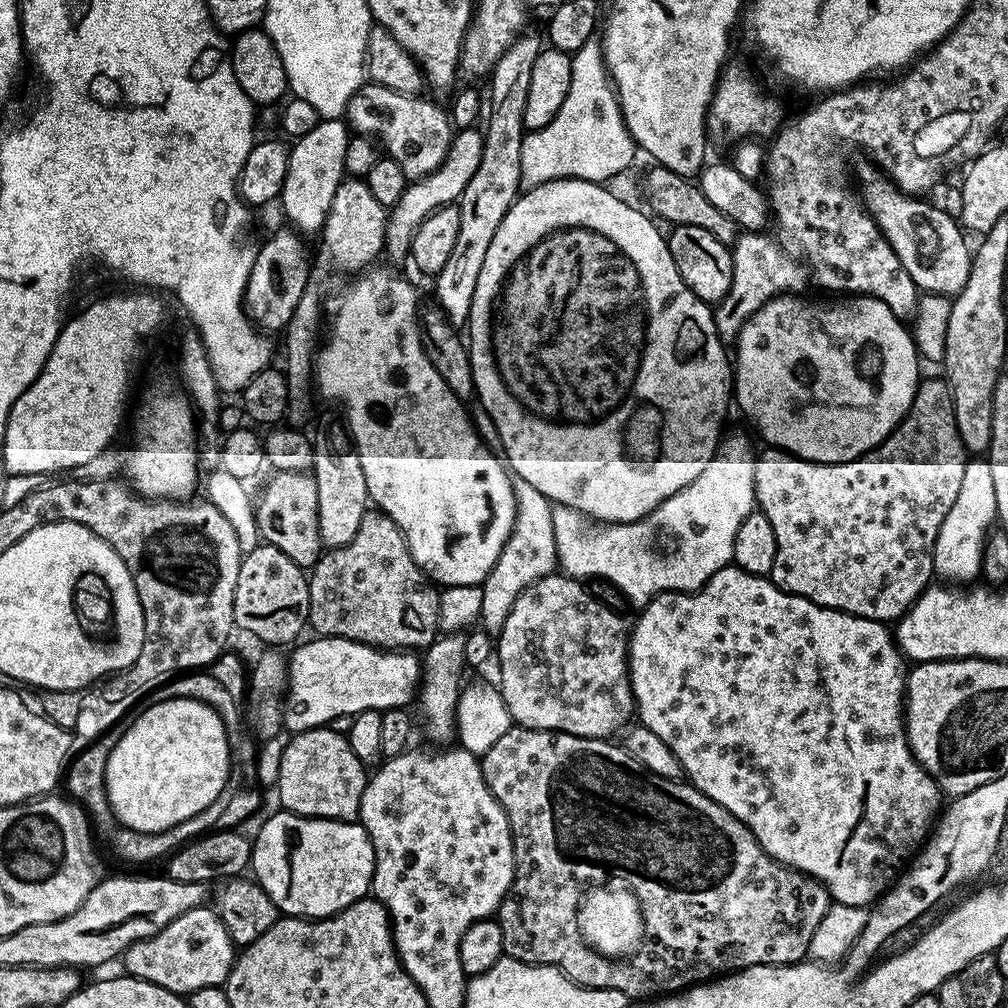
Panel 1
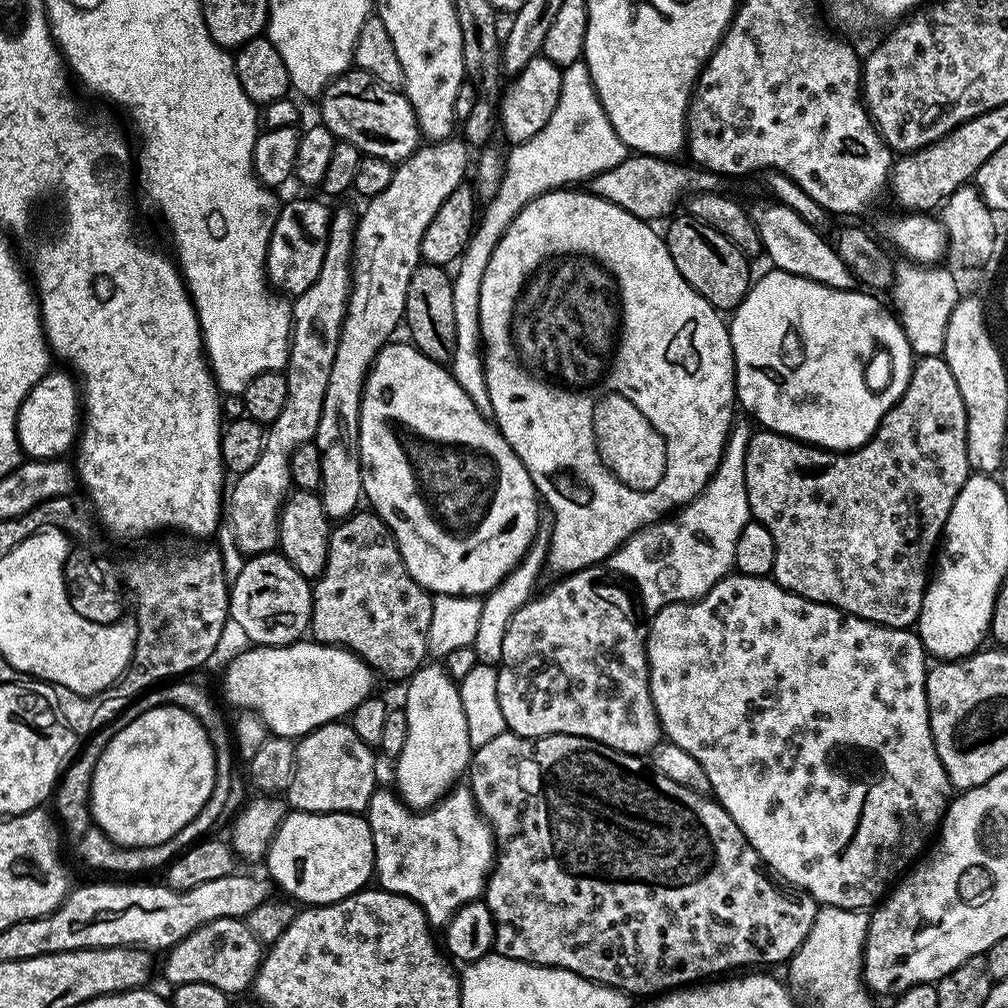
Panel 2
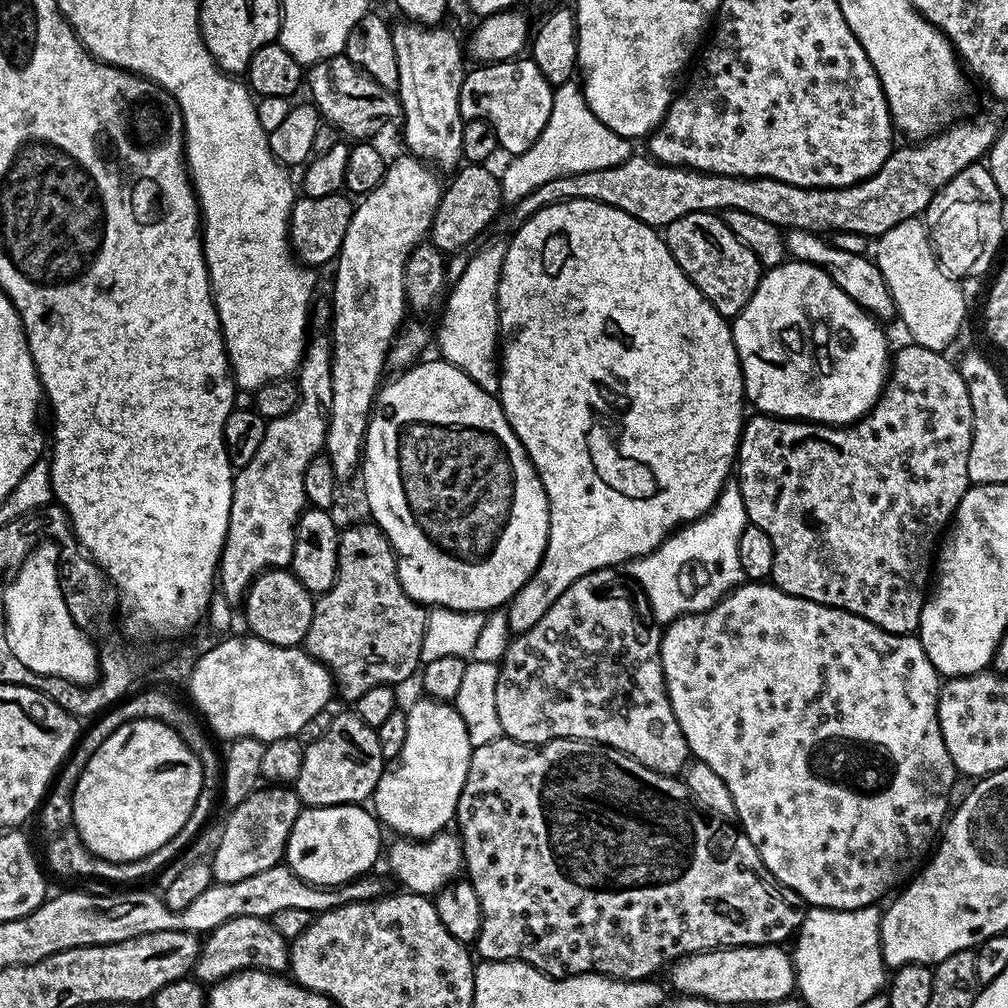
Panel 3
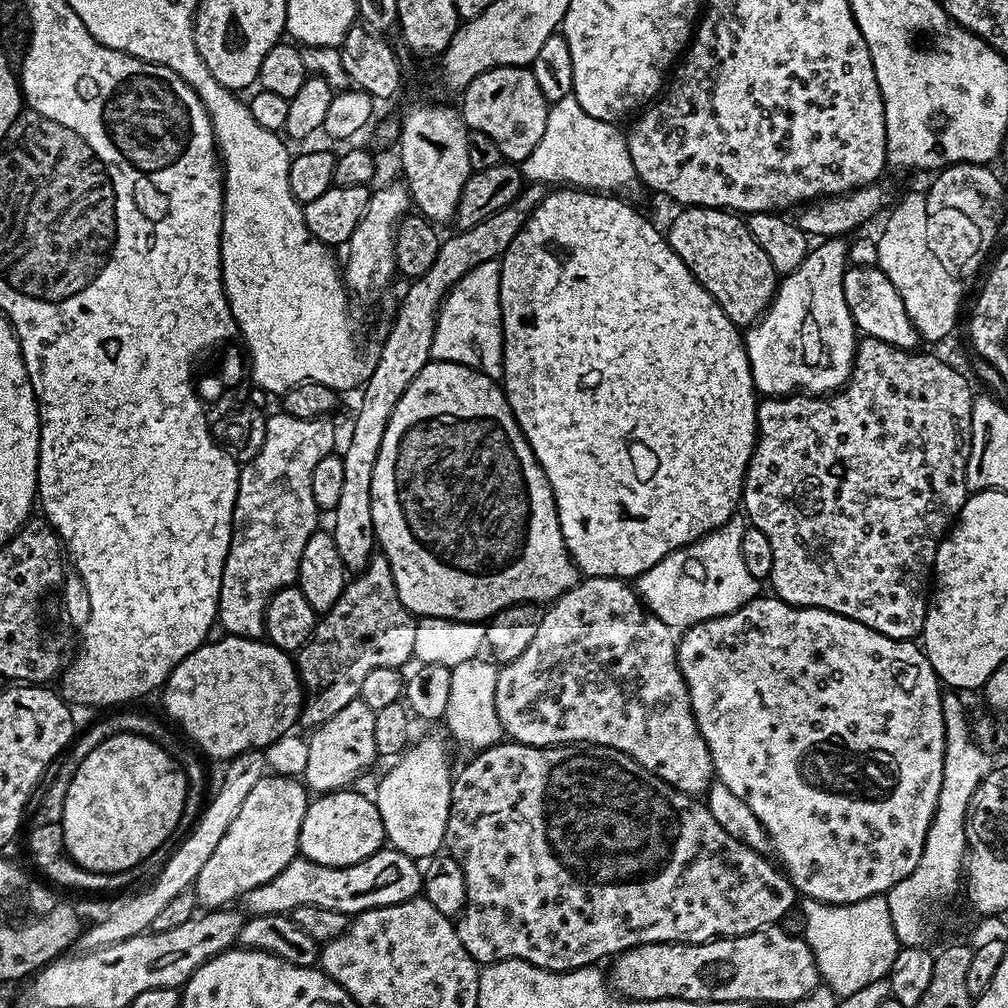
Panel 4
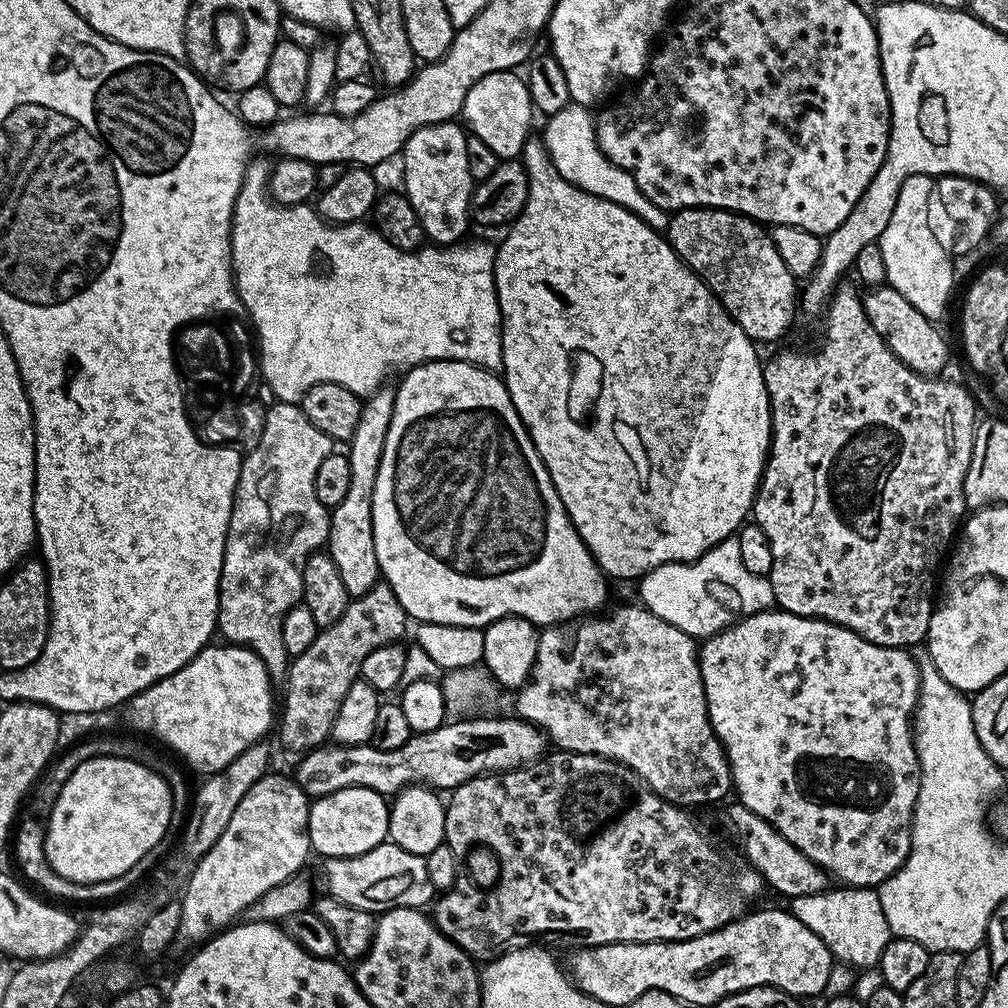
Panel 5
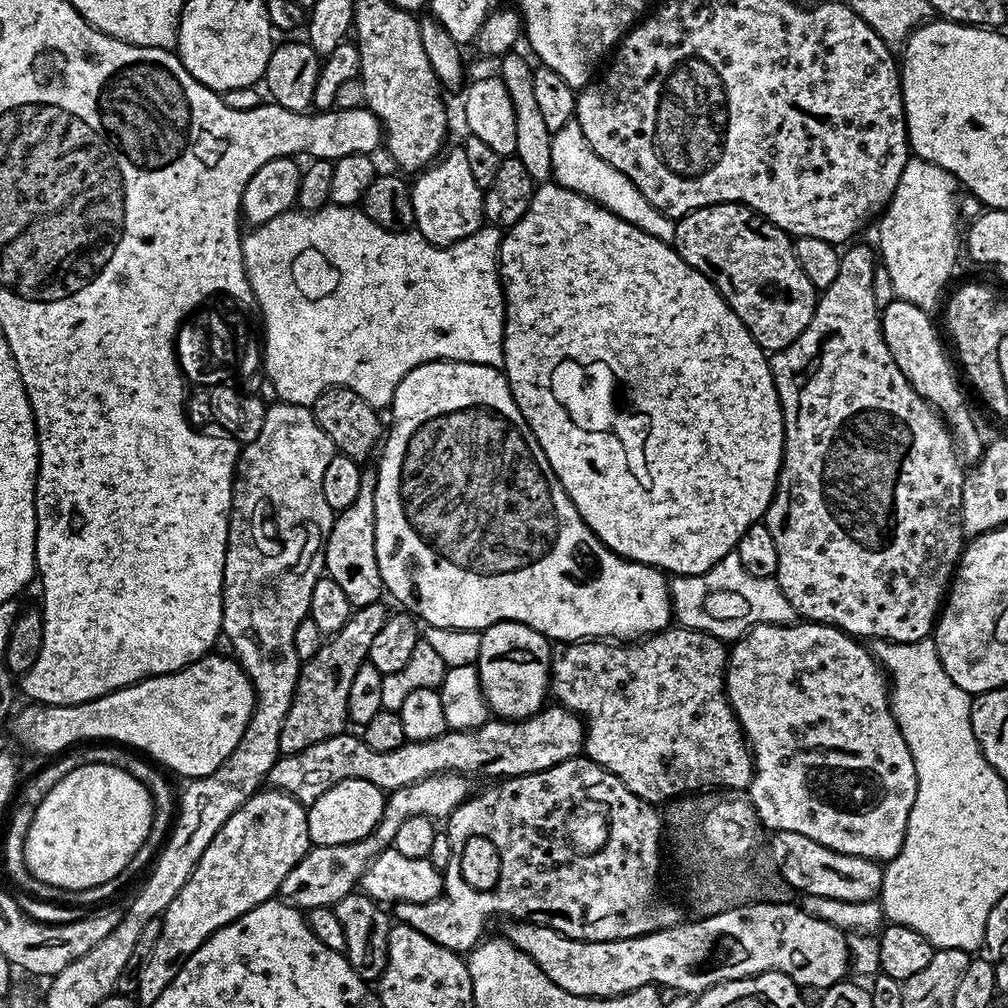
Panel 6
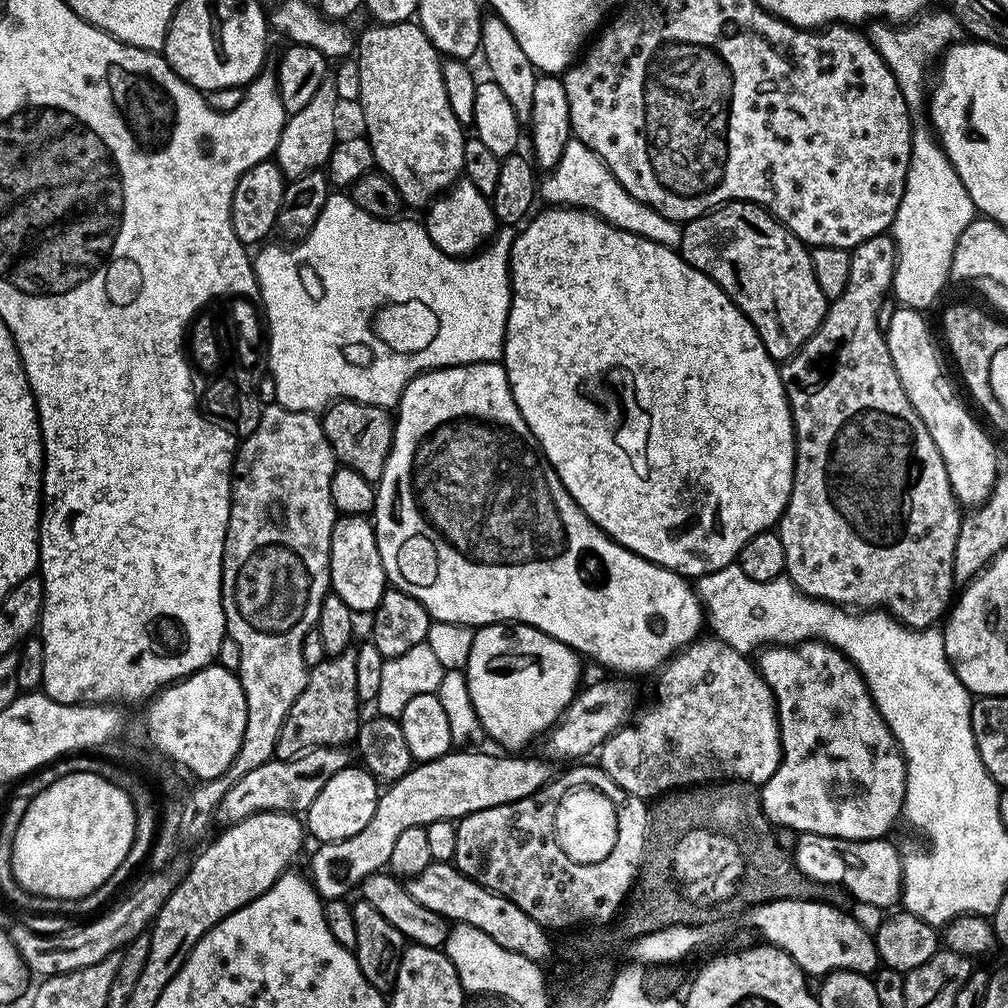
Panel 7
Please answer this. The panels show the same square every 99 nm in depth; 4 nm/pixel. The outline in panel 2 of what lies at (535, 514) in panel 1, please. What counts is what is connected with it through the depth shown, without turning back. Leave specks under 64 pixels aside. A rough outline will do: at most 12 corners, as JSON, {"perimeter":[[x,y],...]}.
{"perimeter":[[542,522],[520,564],[483,599],[473,648],[499,665],[510,618],[535,593],[551,525]]}

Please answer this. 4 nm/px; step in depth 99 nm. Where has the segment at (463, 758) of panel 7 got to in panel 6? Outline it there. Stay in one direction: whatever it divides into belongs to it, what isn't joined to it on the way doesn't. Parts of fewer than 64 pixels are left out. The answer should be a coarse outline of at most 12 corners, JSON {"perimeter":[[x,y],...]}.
{"perimeter":[[438,772],[387,793],[371,834],[317,844],[282,878],[279,899],[333,907],[406,818],[449,817],[473,781]]}

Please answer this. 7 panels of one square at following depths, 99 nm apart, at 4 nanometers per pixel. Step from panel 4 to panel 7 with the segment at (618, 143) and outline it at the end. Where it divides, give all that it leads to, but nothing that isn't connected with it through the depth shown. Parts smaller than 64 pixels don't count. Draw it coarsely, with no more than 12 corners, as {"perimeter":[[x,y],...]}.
{"perimeter":[[566,142],[539,183],[547,205],[581,208],[677,249],[681,225],[638,202],[590,146]]}

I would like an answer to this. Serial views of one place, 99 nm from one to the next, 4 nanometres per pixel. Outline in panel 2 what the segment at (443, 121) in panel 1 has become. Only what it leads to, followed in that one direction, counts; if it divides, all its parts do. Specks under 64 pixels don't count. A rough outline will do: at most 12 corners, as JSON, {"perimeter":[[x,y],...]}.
{"perimeter":[[350,68],[320,122],[363,155],[400,163],[422,144],[408,97]]}

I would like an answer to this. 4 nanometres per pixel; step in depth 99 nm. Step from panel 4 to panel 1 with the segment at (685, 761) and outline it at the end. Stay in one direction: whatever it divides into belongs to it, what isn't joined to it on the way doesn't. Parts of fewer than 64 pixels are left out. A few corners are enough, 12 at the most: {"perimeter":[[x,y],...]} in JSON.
{"perimeter":[[573,577],[498,639],[513,725],[591,740],[633,719],[630,616]]}

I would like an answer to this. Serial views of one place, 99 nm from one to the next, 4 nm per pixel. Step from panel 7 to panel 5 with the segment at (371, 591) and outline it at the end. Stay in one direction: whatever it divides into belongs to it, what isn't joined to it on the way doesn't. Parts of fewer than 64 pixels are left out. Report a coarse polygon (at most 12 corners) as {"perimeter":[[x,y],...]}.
{"perimeter":[[396,388],[362,403],[346,444],[350,491],[331,509],[326,551],[349,597],[381,579],[374,482]]}

